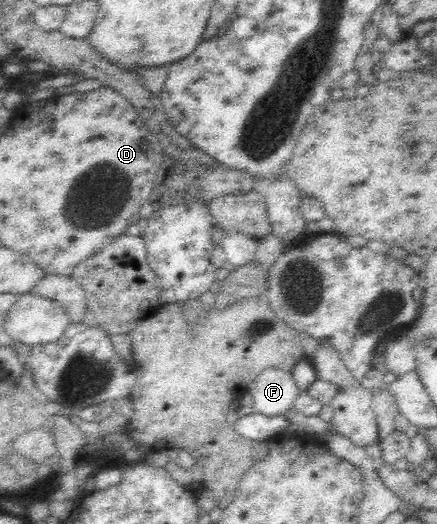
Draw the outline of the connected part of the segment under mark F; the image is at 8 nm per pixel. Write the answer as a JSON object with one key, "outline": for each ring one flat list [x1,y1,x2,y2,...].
{"outline":[[278,368,265,369,250,385,253,412,267,417,287,418,301,393,292,374]]}

